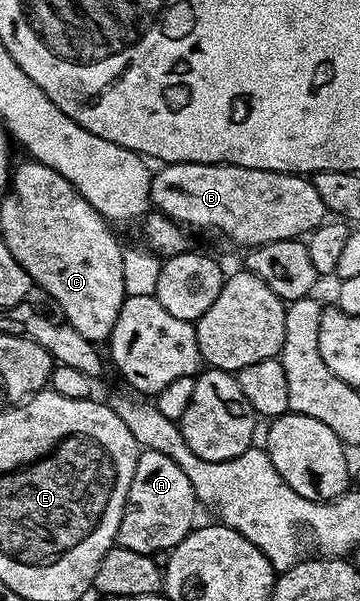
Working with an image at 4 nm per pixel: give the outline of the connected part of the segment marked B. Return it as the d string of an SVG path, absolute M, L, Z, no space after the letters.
M170 163L160 169L149 185L152 206L160 214L197 231L218 231L241 249L308 236L327 219L323 197L304 175L219 163Z

